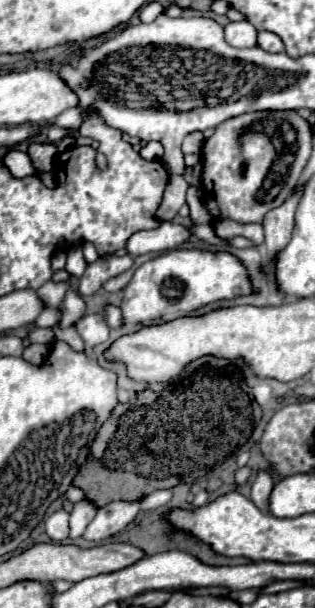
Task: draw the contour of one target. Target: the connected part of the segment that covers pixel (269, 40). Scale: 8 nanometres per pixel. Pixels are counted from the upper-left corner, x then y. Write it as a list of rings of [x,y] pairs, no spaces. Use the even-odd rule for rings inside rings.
[[[261,31],[257,37],[257,45],[269,53],[281,53],[283,51],[283,43],[275,33],[269,31]]]

